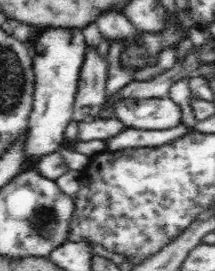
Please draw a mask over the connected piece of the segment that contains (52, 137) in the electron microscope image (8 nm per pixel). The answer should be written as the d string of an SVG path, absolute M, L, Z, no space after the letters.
M45 29L37 43L35 39L32 39L35 46L35 57L32 57L32 68L35 75L35 88L34 88L34 103L30 117L28 118L28 128L30 139L26 145L27 151L27 167L35 165L33 163L39 162L43 157L52 155L59 152L67 140L65 138L65 129L71 121L74 119L74 102L75 96L78 91L78 84L80 81L81 67L83 67L83 61L85 61L86 38L83 39L83 33L81 29Z

